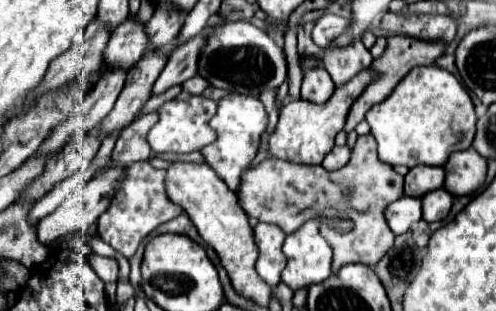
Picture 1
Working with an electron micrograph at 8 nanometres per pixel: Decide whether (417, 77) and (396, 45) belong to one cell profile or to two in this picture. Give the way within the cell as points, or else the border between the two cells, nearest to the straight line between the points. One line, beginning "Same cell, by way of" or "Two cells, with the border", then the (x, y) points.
Two cells, with the border (364, 120), (367, 111), (373, 105), (379, 104), (389, 97), (393, 89), (399, 84), (399, 81), (413, 67), (435, 64)

